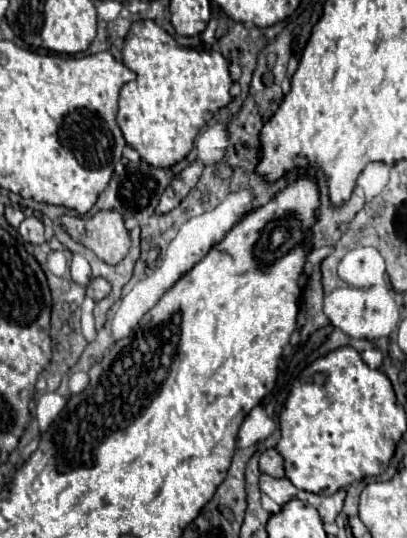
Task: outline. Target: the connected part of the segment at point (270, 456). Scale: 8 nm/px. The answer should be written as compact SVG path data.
M268 448L260 454L260 470L274 478L284 476L284 458L278 454L276 448Z

